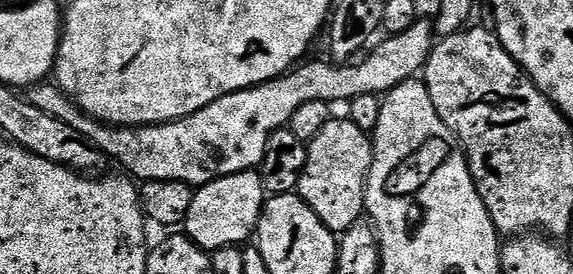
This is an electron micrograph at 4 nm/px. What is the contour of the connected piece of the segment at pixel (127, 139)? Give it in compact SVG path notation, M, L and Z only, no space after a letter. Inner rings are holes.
M419 18L409 30L385 38L377 49L369 52L367 62L362 62L360 66L352 63L348 66L334 62L324 64L321 60L314 64L305 62L266 84L227 94L187 118L138 128L119 128L115 124L104 124L94 116L88 116L53 82L32 84L30 88L24 89L23 95L31 102L31 106L39 106L43 114L51 114L51 118L67 122L67 126L79 130L83 138L95 142L105 157L112 163L114 160L119 167L126 168L121 170L130 177L141 182L174 180L200 186L219 178L227 178L227 174L260 169L271 134L286 127L299 106L316 100L336 106L340 100L348 102L359 98L359 94L381 96L395 86L414 79L429 60L434 43L434 25L430 21L428 24L425 18Z

